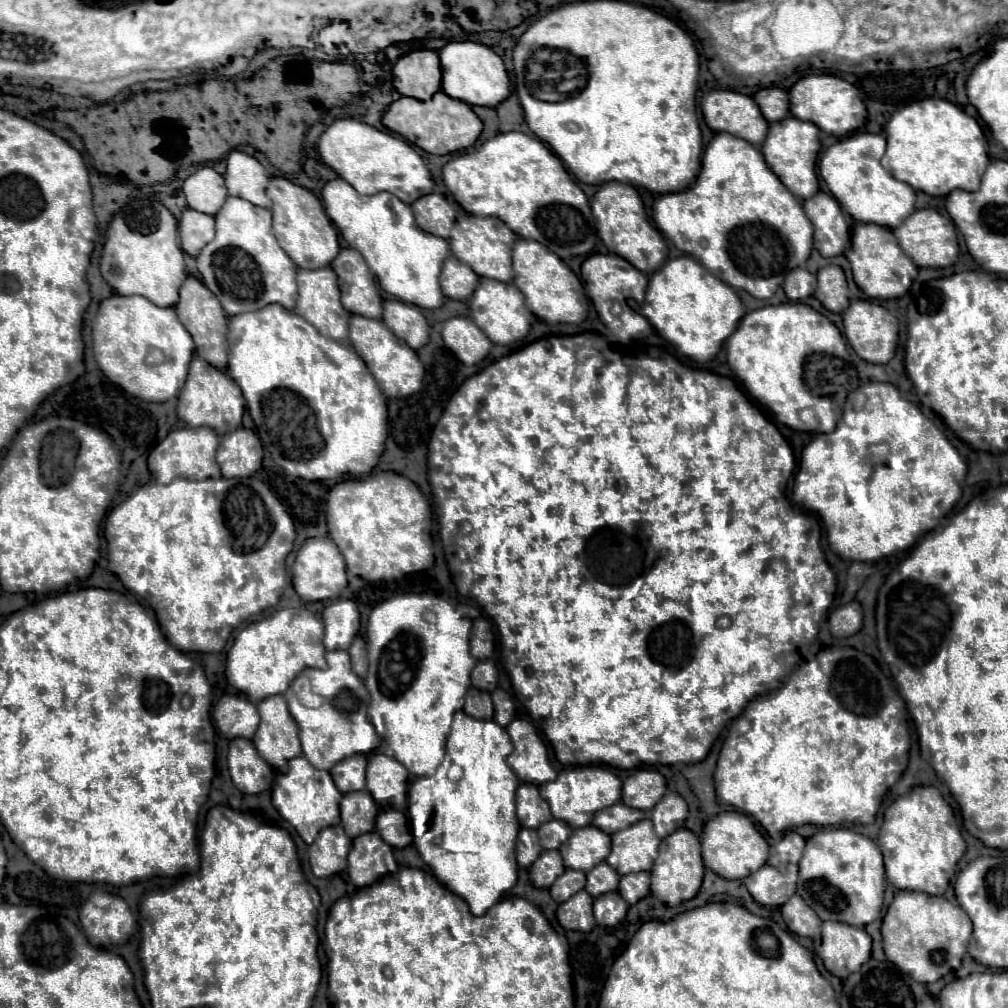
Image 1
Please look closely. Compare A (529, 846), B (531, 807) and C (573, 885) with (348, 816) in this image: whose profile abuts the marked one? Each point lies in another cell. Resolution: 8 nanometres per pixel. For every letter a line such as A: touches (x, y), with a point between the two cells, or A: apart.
A: apart
B: apart
C: apart

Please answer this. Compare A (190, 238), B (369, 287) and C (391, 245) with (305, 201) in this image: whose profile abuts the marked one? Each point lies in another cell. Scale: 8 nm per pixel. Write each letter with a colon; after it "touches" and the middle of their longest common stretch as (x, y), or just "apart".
A: apart
B: touches (336, 254)
C: touches (326, 213)

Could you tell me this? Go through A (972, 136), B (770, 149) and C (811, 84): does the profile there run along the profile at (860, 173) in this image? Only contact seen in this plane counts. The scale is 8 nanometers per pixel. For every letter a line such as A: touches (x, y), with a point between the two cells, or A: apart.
A: touches (899, 179)
B: touches (817, 166)
C: touches (845, 136)

